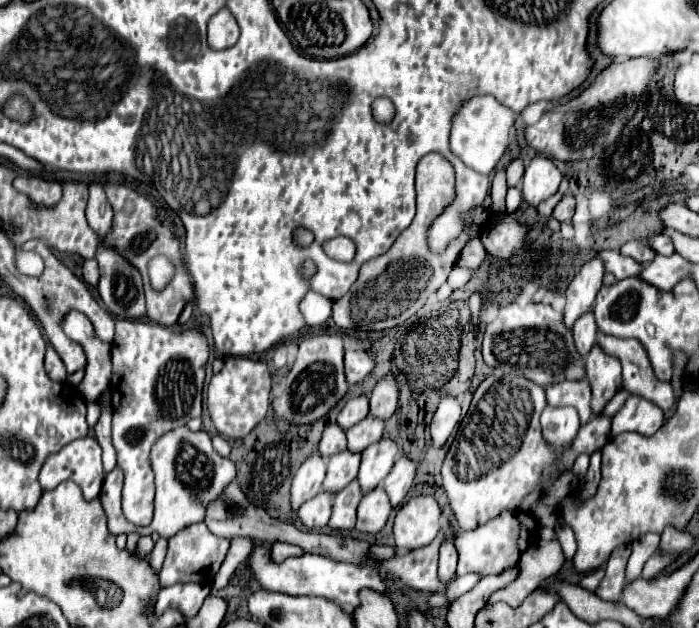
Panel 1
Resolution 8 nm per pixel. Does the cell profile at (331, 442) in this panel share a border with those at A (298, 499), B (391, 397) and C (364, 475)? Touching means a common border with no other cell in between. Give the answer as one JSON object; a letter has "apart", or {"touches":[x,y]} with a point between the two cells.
{"A":{"touches":[321,454]},"B":"apart","C":"apart"}

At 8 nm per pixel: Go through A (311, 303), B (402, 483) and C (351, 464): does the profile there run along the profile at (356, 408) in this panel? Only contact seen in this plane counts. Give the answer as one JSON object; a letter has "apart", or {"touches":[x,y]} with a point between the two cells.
{"A":"apart","B":"apart","C":"apart"}

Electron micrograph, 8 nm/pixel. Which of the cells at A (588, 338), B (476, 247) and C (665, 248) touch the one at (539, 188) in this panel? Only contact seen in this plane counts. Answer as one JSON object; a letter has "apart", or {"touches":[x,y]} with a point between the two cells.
{"A":"apart","B":"apart","C":"apart"}

